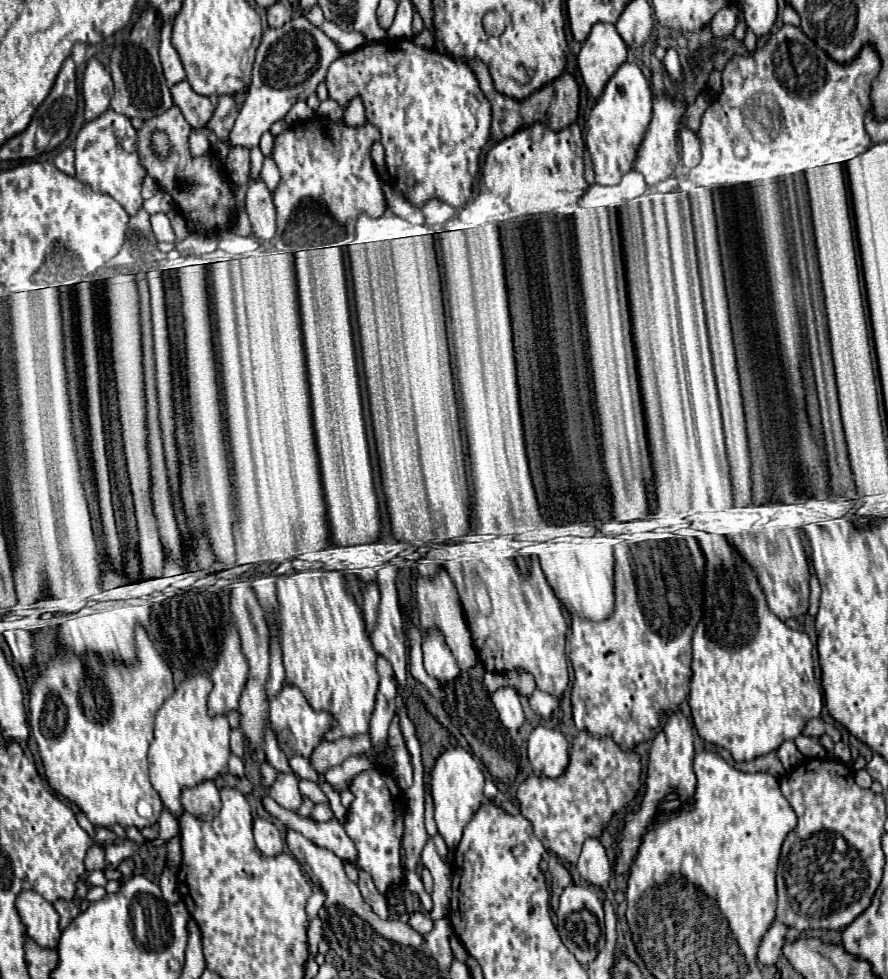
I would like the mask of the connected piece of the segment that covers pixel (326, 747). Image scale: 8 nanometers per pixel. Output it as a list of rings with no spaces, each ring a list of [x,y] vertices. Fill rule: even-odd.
[[[358,736],[358,740],[336,740],[334,744],[320,744],[312,756],[310,756],[310,766],[318,772],[324,774],[332,766],[340,766],[348,756],[366,752],[370,748],[370,736]]]

